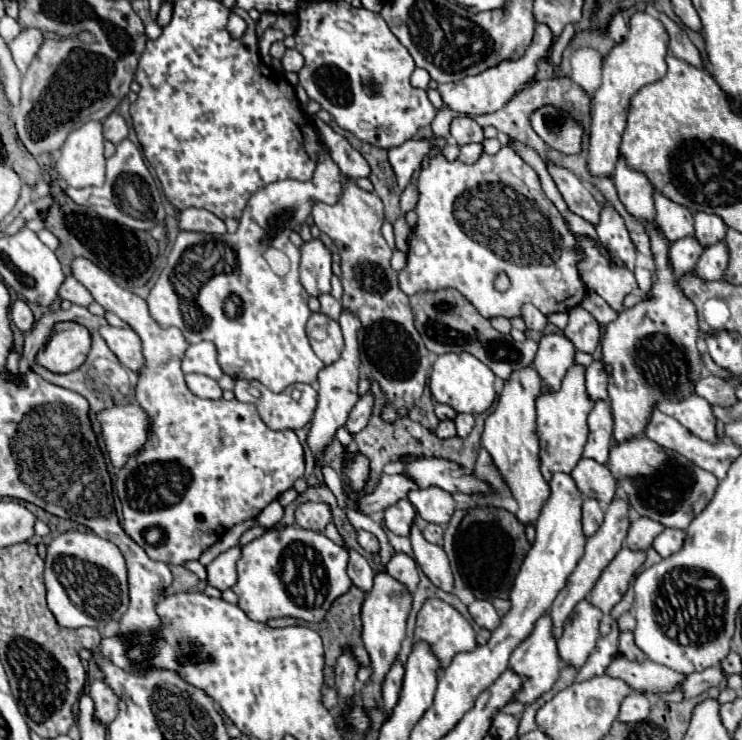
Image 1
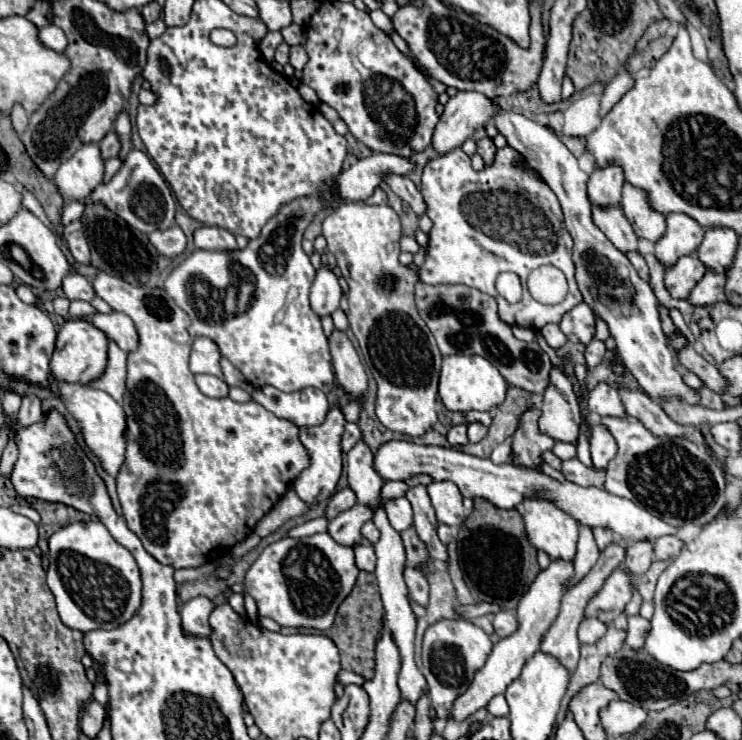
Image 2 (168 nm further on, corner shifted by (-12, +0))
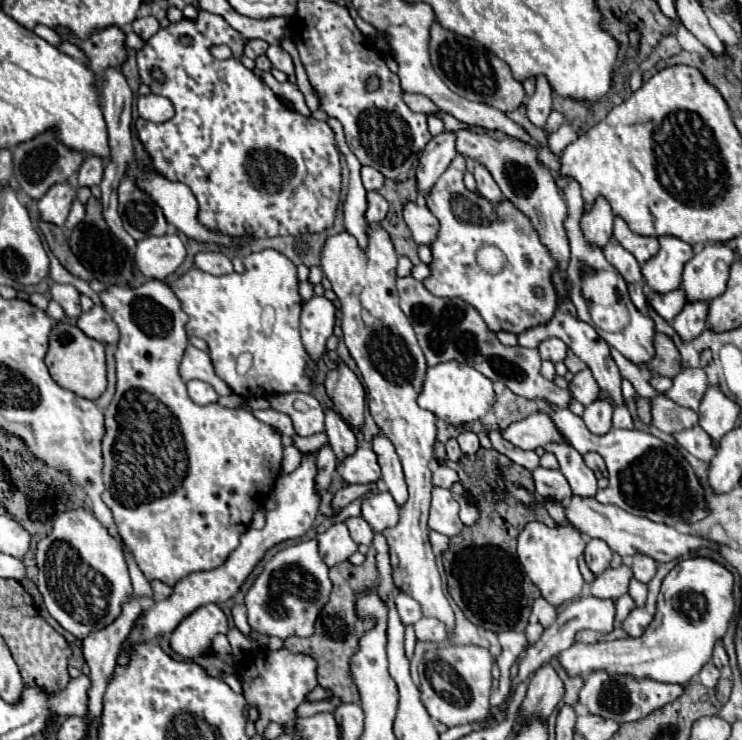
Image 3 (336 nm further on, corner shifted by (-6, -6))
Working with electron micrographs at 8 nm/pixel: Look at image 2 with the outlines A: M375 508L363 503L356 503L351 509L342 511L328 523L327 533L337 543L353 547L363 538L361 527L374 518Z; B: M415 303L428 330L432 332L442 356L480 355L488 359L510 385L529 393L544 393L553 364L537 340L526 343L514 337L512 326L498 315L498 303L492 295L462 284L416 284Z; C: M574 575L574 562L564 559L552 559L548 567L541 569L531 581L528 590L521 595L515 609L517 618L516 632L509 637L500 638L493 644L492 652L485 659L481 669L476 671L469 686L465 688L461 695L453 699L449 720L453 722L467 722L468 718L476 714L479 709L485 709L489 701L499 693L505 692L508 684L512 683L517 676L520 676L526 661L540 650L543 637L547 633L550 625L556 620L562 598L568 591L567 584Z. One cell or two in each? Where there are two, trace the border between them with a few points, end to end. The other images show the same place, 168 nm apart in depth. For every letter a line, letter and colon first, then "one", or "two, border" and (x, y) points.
A: one
B: one
C: one

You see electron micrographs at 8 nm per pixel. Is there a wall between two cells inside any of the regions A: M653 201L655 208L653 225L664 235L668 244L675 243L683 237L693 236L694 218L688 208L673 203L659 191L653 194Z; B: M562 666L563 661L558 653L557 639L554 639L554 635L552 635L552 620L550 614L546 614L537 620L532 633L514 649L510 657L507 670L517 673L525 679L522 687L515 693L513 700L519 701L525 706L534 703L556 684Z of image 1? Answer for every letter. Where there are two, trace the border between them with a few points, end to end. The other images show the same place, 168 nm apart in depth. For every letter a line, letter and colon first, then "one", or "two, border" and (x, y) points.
A: one
B: one

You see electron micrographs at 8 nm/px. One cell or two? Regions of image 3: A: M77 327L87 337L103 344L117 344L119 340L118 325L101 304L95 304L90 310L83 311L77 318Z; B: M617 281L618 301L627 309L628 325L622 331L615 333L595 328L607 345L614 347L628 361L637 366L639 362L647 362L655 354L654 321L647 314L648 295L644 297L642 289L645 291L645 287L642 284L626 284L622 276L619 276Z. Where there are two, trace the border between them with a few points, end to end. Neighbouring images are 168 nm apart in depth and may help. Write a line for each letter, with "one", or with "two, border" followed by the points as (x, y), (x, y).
A: one
B: two, border (627, 284), (626, 289), (631, 303), (639, 311), (646, 314)

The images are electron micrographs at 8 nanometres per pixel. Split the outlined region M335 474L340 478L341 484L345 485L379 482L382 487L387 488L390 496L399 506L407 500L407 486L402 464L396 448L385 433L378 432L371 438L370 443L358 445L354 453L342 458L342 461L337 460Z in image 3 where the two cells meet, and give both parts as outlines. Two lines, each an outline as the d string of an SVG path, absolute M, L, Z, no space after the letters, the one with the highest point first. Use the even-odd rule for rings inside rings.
M378 432L371 438L370 446L381 469L381 485L399 506L407 500L407 486L396 448L385 433Z
M370 443L358 445L354 453L337 460L335 474L345 485L381 483L381 469Z

